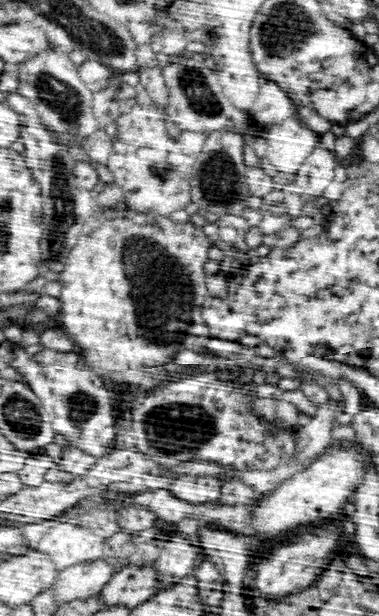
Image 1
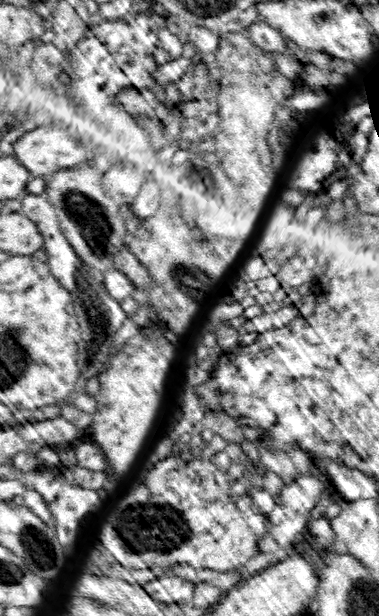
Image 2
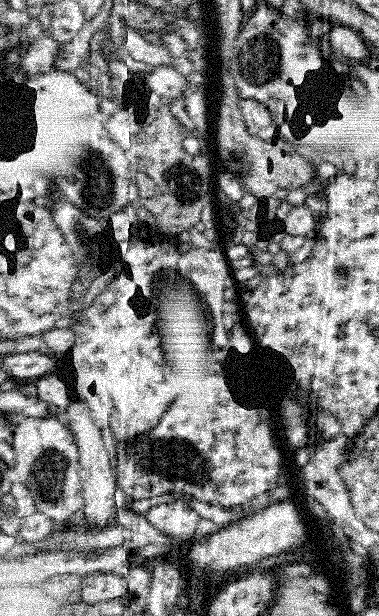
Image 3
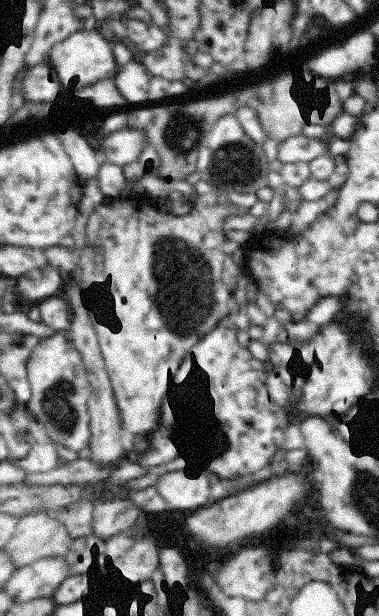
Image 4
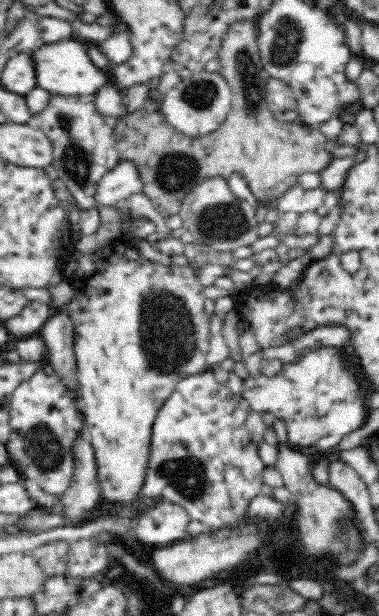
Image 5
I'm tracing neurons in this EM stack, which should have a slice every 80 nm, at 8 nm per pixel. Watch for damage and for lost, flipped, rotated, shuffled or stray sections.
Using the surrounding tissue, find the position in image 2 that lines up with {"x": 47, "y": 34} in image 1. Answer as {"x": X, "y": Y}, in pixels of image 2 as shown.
{"x": 67, "y": 141}

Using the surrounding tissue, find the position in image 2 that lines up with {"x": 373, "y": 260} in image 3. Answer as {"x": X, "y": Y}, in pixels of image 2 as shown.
{"x": 376, "y": 310}

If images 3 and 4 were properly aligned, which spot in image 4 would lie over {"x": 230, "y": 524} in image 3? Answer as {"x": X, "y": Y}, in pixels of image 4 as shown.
{"x": 239, "y": 489}

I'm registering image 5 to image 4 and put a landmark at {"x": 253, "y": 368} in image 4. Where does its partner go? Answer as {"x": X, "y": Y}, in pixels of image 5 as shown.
{"x": 233, "y": 410}

